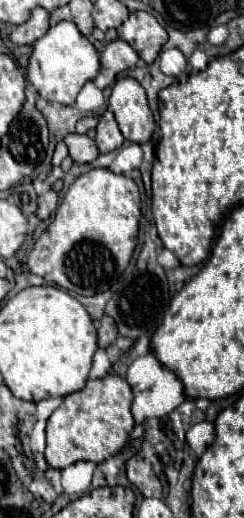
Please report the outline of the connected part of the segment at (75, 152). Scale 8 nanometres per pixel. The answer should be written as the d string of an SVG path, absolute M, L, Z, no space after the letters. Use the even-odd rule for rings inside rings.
M69 134L65 136L65 144L69 148L69 156L73 158L73 162L77 164L85 164L85 162L93 162L99 156L97 144L93 138L89 138L87 134Z

